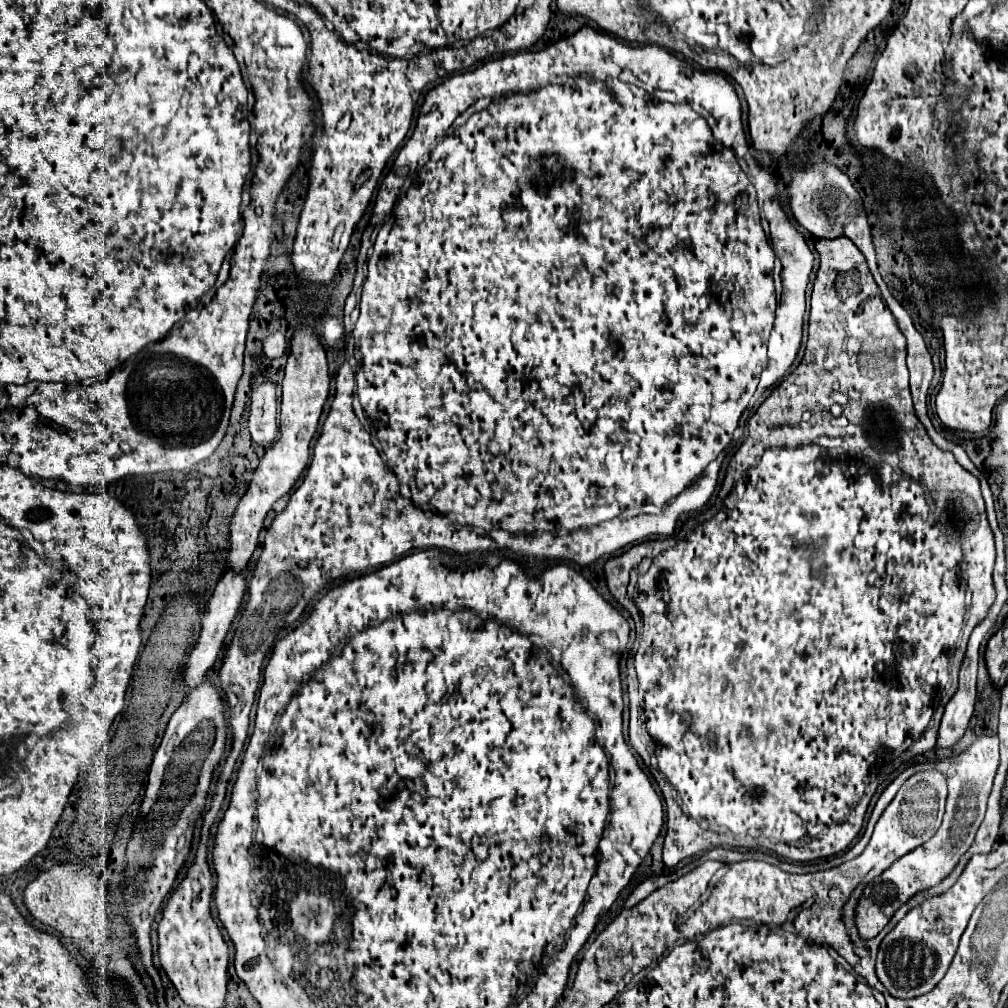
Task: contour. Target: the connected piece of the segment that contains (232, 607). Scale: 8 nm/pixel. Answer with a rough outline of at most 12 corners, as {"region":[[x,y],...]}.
{"region":[[246,570],[218,582],[184,682],[196,688],[214,666],[244,602]]}

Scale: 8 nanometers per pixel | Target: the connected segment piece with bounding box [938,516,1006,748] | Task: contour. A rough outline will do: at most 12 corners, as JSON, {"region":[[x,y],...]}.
{"region":[[996,516],[996,600],[974,628],[948,700],[938,746],[954,746],[974,712],[980,644],[1006,602],[1004,540]]}

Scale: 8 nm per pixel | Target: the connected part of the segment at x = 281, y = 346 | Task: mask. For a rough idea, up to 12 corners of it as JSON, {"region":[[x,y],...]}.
{"region":[[274,332],[264,340],[266,358],[288,352],[284,334]]}

